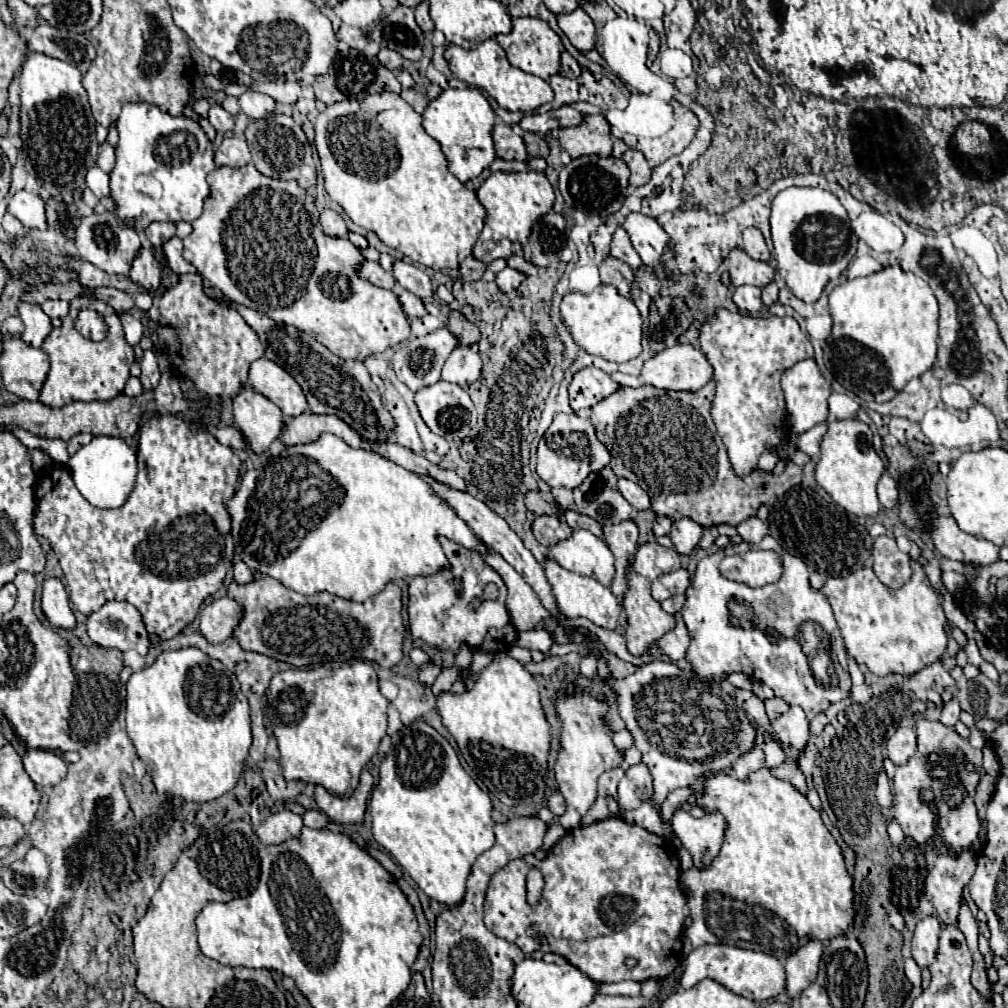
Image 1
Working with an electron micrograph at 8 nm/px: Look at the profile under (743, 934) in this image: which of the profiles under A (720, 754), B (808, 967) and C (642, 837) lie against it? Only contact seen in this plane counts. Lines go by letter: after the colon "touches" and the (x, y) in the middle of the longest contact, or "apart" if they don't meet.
A: touches (714, 773)
B: touches (803, 945)
C: touches (686, 897)

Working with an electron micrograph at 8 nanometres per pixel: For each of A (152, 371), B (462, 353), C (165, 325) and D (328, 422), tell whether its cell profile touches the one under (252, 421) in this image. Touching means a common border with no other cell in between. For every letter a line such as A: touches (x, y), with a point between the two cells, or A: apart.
A: apart
B: apart
C: touches (239, 392)
D: touches (283, 428)

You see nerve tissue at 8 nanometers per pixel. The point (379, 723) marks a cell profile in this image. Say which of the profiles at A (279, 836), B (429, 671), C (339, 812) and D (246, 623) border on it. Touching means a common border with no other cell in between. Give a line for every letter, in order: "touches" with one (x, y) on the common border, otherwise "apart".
A: apart
B: apart
C: touches (340, 795)
D: touches (334, 660)

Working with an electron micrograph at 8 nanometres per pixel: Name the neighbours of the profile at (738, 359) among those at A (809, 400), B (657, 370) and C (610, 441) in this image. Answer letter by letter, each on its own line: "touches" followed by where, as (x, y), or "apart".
A: touches (783, 390)
B: touches (707, 361)
C: touches (721, 438)

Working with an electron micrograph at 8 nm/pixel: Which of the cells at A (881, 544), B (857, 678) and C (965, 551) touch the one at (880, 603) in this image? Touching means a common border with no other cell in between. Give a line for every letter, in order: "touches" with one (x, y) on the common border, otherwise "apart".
A: touches (888, 585)
B: touches (853, 659)
C: apart

